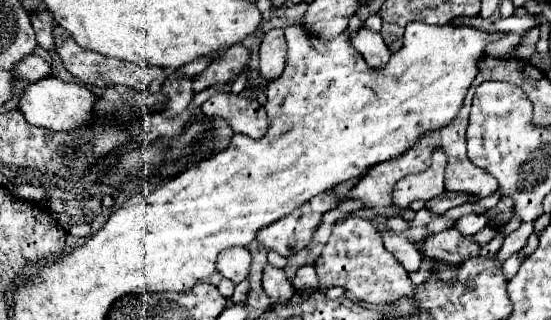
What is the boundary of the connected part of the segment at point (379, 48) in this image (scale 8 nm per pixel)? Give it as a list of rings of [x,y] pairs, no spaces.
[[[360,27],[352,37],[350,43],[356,51],[360,51],[360,55],[368,61],[368,65],[372,67],[382,67],[388,57],[390,57],[390,49],[386,47],[384,39],[380,33],[374,33],[366,27]]]

